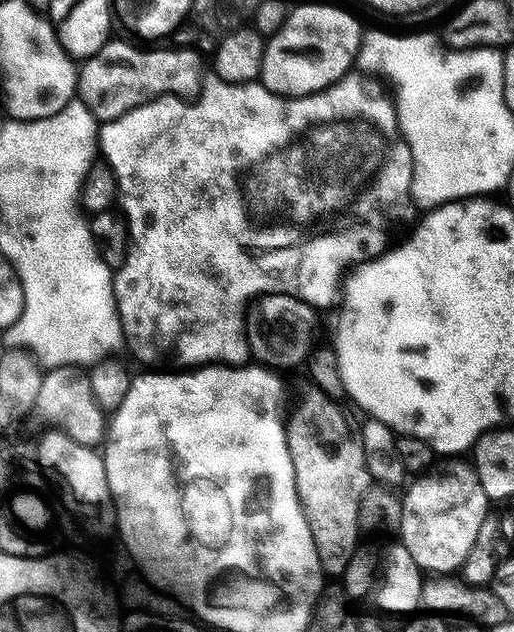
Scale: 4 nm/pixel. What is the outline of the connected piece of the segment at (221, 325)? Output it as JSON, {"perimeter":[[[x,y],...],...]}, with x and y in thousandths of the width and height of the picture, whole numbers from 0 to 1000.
{"perimeter":[[[691,117],[669,119],[630,144],[580,153],[535,150],[504,128],[442,131],[436,125],[411,122],[397,130],[395,142],[377,160],[344,150],[317,150],[235,185],[206,190],[191,203],[189,233],[198,250],[200,245],[208,250],[206,263],[224,278],[228,321],[239,326],[235,340],[251,373],[243,413],[220,435],[224,494],[239,516],[245,554],[255,554],[274,573],[335,574],[340,584],[479,576],[484,544],[477,519],[490,476],[514,467],[568,467],[615,489],[658,481],[677,430],[693,419],[745,402],[763,389],[767,372],[782,373],[809,351],[811,323],[800,312],[804,248],[776,201],[768,165],[755,146],[753,150],[745,146],[743,134],[728,131],[737,128]]]}

